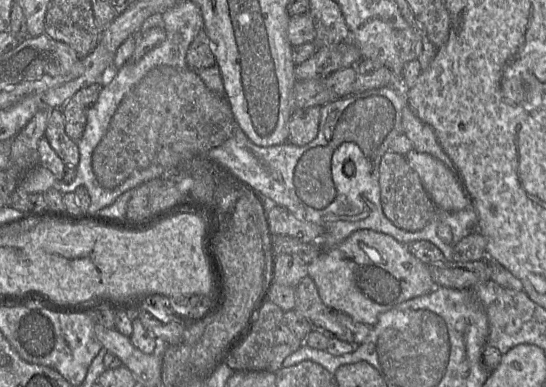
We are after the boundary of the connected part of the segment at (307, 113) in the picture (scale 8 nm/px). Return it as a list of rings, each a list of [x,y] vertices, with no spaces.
[[[320,106],[294,110],[288,123],[287,142],[304,146],[313,141],[319,133],[320,119]]]

